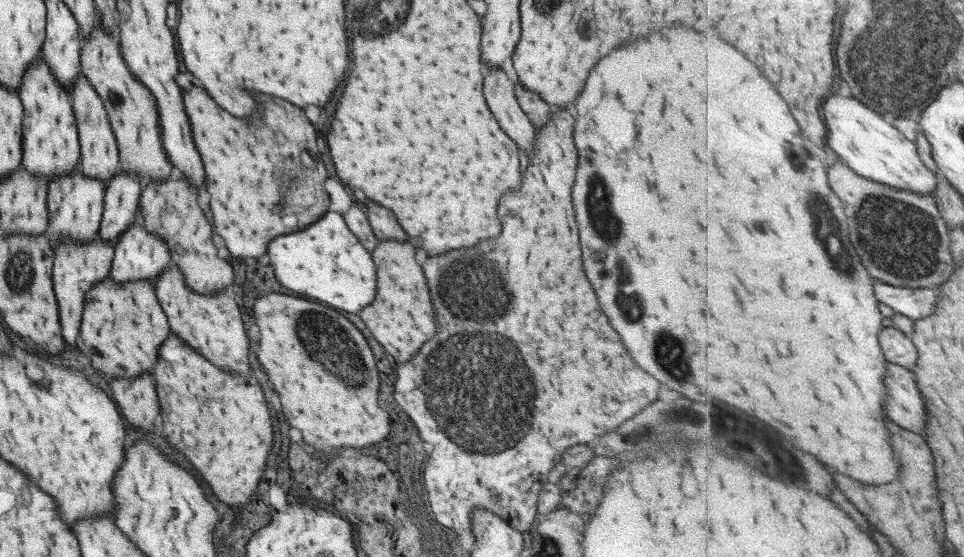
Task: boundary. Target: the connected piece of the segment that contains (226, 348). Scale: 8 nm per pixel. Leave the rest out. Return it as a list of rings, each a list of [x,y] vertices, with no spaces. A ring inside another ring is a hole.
[[[169,263],[154,282],[155,293],[162,310],[166,313],[171,334],[179,336],[200,354],[204,354],[214,366],[228,372],[248,372],[248,336],[242,324],[238,304],[222,290],[212,295],[194,292],[175,263]]]

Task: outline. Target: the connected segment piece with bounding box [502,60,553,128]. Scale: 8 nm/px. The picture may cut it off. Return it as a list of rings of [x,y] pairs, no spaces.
[[[513,61],[506,62],[502,64],[502,68],[506,70],[506,74],[512,78],[514,86],[516,86],[516,98],[522,106],[522,110],[526,112],[526,116],[532,120],[532,124],[536,124],[538,128],[543,127],[547,124],[548,119],[551,117],[551,112],[553,110],[545,100],[542,100],[538,93],[534,93],[531,90],[526,90],[520,86],[518,78],[516,78],[517,72],[513,68]]]

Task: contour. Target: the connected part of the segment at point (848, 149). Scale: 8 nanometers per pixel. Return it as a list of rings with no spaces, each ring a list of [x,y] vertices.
[[[840,94],[832,96],[824,106],[828,128],[831,130],[829,144],[836,150],[839,158],[858,174],[876,182],[922,195],[935,194],[939,188],[940,175],[934,174],[922,162],[917,142],[906,138],[906,134],[900,132],[890,119],[872,110],[868,102],[862,102],[856,95],[852,96],[854,98],[846,98]]]

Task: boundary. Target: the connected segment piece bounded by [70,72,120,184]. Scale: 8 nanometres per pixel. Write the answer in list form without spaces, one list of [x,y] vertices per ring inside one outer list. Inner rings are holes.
[[[82,72],[73,83],[70,100],[74,109],[79,134],[81,170],[88,178],[99,178],[99,180],[107,184],[111,177],[120,171],[119,148],[102,99]]]

